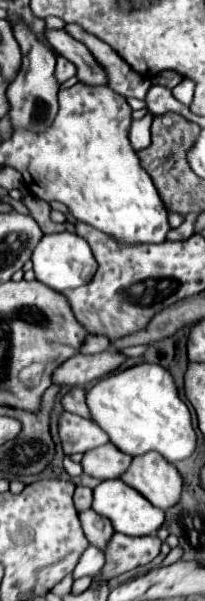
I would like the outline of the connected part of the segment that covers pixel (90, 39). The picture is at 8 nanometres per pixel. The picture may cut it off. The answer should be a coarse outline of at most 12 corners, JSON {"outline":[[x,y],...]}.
{"outline":[[76,23],[64,27],[102,65],[112,91],[144,99],[142,77],[98,37]]}

